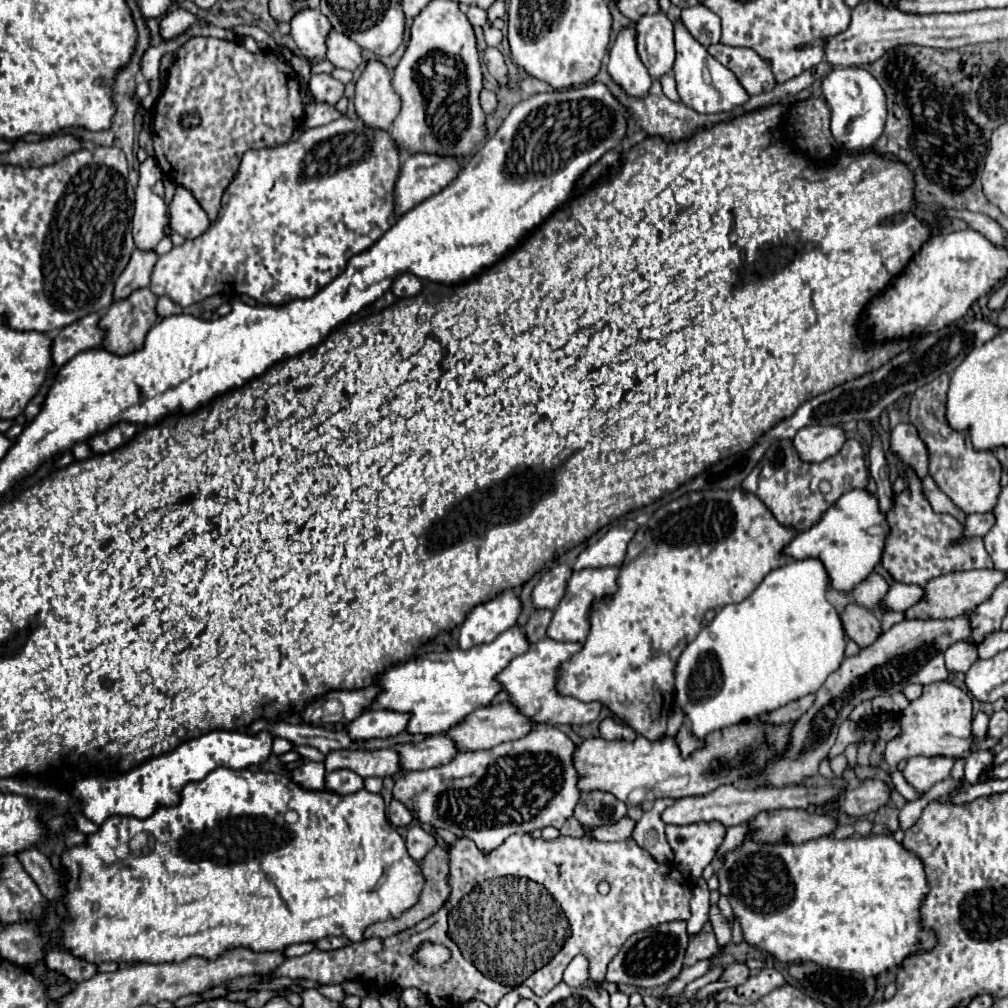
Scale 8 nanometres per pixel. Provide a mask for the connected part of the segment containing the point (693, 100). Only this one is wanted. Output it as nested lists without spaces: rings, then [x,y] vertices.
[[[681,22],[675,24],[675,48],[677,48],[677,60],[673,66],[673,74],[683,104],[691,106],[701,114],[717,114],[717,112],[731,112],[733,108],[743,106],[749,100],[749,94],[739,84],[737,76],[729,68],[713,60],[707,48],[701,46],[689,32],[685,32],[685,26]]]

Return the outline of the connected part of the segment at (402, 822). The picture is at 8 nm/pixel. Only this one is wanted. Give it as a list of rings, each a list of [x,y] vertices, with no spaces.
[[[393,800],[393,802],[389,804],[387,816],[389,816],[389,822],[391,822],[393,826],[409,826],[409,822],[413,820],[411,812],[409,812],[401,802],[397,802],[397,800]]]

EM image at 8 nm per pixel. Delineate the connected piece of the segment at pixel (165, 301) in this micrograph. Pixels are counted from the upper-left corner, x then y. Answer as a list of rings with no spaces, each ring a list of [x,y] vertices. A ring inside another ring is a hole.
[[[161,296],[159,302],[157,302],[157,314],[159,314],[161,318],[173,316],[173,314],[183,314],[183,312],[185,312],[185,310],[183,310],[179,304],[173,304],[167,296]]]

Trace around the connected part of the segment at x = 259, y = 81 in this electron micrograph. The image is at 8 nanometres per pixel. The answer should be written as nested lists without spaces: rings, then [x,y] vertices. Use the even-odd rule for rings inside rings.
[[[193,36],[175,52],[175,60],[169,68],[165,88],[151,108],[155,160],[159,162],[159,168],[165,176],[169,176],[179,186],[185,184],[185,188],[195,194],[209,220],[213,220],[213,216],[217,216],[221,208],[221,192],[225,190],[225,184],[233,180],[241,156],[251,148],[267,148],[273,144],[289,142],[301,116],[303,108],[299,96],[299,80],[293,68],[287,62],[279,60],[271,50],[259,50],[257,54],[249,54],[237,40],[227,42],[209,36]],[[183,114],[199,116],[199,126],[185,130],[181,126]]]

